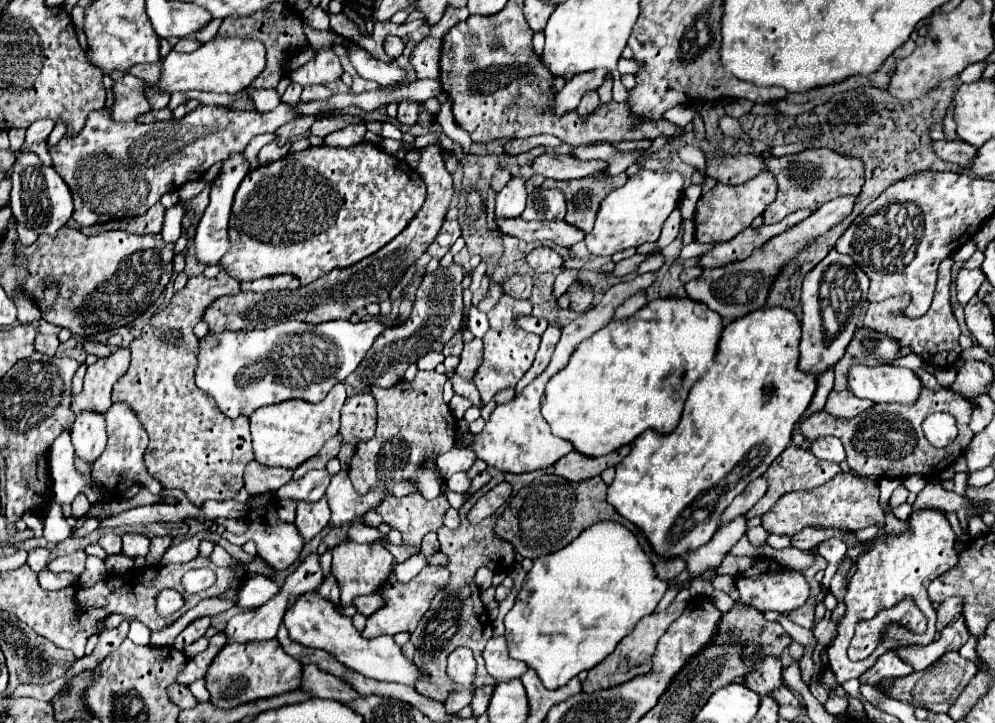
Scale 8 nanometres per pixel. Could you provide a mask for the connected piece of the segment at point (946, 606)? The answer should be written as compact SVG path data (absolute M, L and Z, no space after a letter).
M949 597L949 599L945 599L945 601L939 605L939 609L937 609L937 633L939 633L945 625L949 625L949 623L955 619L955 615L961 613L961 609L963 609L963 601L959 601L959 597Z

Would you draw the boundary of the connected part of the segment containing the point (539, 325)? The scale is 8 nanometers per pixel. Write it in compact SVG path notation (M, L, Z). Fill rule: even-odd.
M519 317L519 327L523 327L529 333L541 335L547 329L547 319L543 319L543 317Z

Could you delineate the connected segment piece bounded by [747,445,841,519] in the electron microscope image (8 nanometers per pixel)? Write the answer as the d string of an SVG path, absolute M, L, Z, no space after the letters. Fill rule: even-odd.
M787 447L773 463L771 463L771 469L767 469L765 477L769 481L769 489L767 489L767 495L763 497L763 501L757 501L753 505L753 509L747 513L747 517L755 517L755 515L765 515L773 509L773 501L777 501L779 497L783 497L785 493L791 493L791 491L807 491L807 489L813 489L813 487L819 487L823 483L827 483L829 479L833 479L837 473L839 473L839 465L837 463L831 463L831 461L821 461L817 459L811 451L803 451L803 449L797 449L797 447Z

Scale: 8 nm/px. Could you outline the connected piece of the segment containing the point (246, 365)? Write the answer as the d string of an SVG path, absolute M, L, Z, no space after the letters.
M401 315L393 317L391 321L375 317L359 323L327 321L319 325L307 325L301 321L287 321L261 331L255 329L243 333L207 335L199 345L195 383L201 391L209 393L217 407L231 419L239 415L251 417L259 407L289 399L319 403L335 383L341 383L351 371L357 369L373 341L385 329L397 327L403 321L405 319Z

